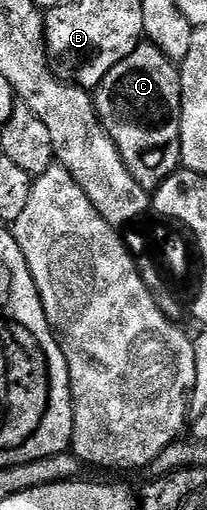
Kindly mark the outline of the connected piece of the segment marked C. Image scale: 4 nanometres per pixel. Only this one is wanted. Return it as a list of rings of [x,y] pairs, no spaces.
[[[139,44],[132,56],[124,56],[108,76],[93,91],[94,107],[102,127],[116,144],[122,159],[126,161],[128,172],[148,191],[155,191],[168,176],[179,169],[182,154],[178,151],[178,133],[180,132],[179,112],[182,110],[182,76],[175,59],[167,57],[162,50],[149,44]]]

